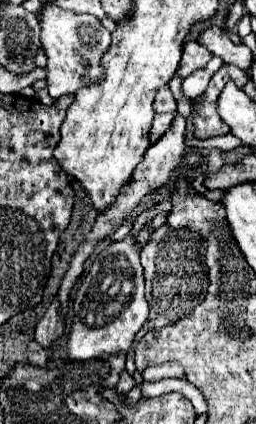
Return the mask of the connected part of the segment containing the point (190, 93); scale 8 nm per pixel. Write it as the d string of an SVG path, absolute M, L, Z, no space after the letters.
M212 58L210 64L206 64L202 70L196 70L196 72L192 73L192 76L188 76L188 78L182 82L182 94L184 94L188 100L194 100L196 96L200 96L200 94L206 90L210 78L212 78L222 66L222 59Z

